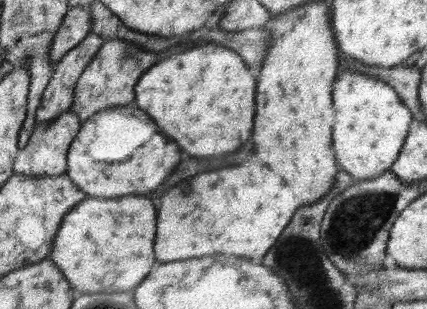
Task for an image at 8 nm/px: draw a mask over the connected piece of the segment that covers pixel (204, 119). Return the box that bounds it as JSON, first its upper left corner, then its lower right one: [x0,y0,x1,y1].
[134,43,258,157]

